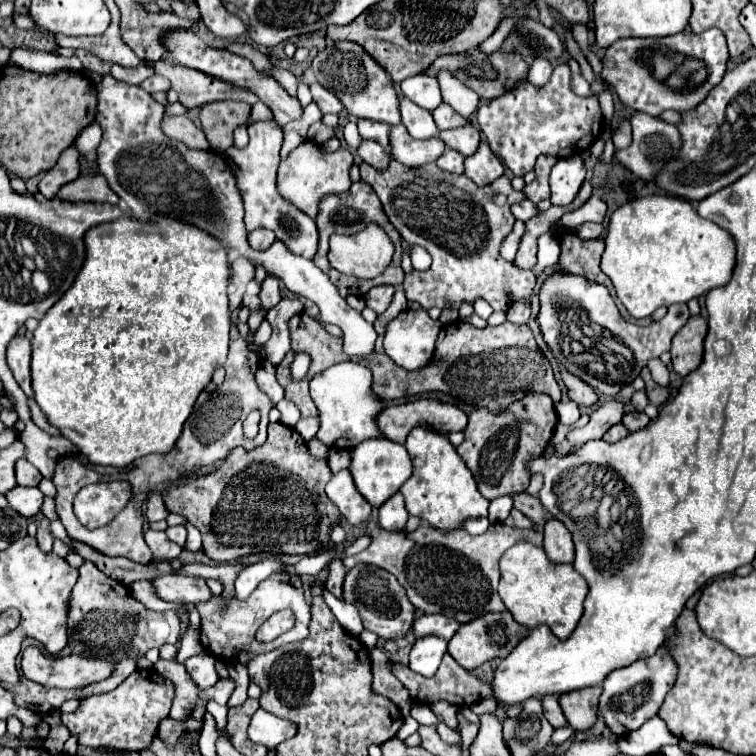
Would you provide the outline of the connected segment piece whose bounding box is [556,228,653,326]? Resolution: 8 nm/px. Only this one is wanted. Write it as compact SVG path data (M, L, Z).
M560 228L556 232L556 240L560 244L560 260L558 260L558 270L564 274L576 274L576 276L584 276L588 280L600 282L609 289L614 302L616 303L622 318L628 322L632 322L639 326L649 326L653 320L651 317L643 319L633 318L626 310L624 305L617 297L615 288L608 280L608 276L600 270L600 256L604 252L604 240L602 238L594 238L594 240L582 240L576 236L574 230L568 228Z

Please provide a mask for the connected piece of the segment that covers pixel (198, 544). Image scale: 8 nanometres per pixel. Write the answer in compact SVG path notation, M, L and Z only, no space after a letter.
M190 522L184 524L186 530L188 530L188 542L186 542L186 550L188 552L198 552L202 548L202 536L200 536L200 530L196 526L192 526Z

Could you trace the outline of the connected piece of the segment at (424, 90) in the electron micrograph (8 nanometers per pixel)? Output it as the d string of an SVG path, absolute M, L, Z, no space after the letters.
M416 74L400 82L400 90L406 98L410 98L414 104L418 104L424 110L434 110L442 104L440 88L434 76L428 74Z

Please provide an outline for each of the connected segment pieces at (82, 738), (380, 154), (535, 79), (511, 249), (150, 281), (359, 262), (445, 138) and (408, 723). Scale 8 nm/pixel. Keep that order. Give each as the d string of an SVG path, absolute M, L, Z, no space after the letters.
M134 670L118 688L108 694L88 696L72 714L62 714L62 722L82 746L112 746L120 750L146 750L158 734L158 724L168 718L174 700L174 684L160 676L150 676L146 690L146 670Z
M362 138L362 142L360 142L360 146L358 146L358 156L364 160L364 162L368 162L370 166L386 166L388 164L388 154L386 154L386 150L378 144L378 142L374 142L374 140L366 140L366 138Z
M536 58L536 62L532 62L528 80L534 86L546 86L548 80L550 80L550 76L552 76L552 64L548 60L544 60L544 58Z
M516 220L512 232L504 238L504 242L502 242L502 246L500 246L502 258L506 258L506 260L510 260L510 262L514 260L514 256L516 256L516 252L518 252L518 244L520 244L522 234L524 234L524 222Z
M118 218L112 224L100 224L94 226L86 234L86 262L76 276L76 282L72 288L46 312L46 316L40 320L38 328L32 336L32 390L34 400L38 402L40 410L44 412L46 420L64 436L68 438L78 450L92 462L102 466L114 466L114 468L126 468L136 458L148 456L148 454L164 454L170 452L176 440L180 438L182 424L192 412L192 406L198 398L198 394L206 388L206 384L212 380L212 374L216 368L220 368L226 362L228 354L228 330L230 330L230 316L228 316L228 280L230 280L230 268L226 266L228 248L216 238L208 238L202 230L196 230L196 226L188 226L182 222L172 222L168 218L156 218L154 224L140 224L134 218Z
M368 224L366 230L362 230L358 234L352 234L352 236L336 233L330 236L328 260L330 260L332 268L336 268L338 272L342 272L346 276L376 278L378 274L382 274L388 268L388 264L392 262L392 254L394 254L392 240L388 238L388 234L378 224Z
M466 124L466 126L462 126L462 128L444 130L444 132L440 132L438 136L440 136L440 140L442 140L448 148L460 152L462 156L472 156L472 154L476 152L478 144L480 144L480 132L478 132L478 128L472 126L472 124Z
M409 716L404 720L403 725L401 726L400 730L397 732L396 737L404 741L411 734L417 732L418 727L419 727L418 722L414 718Z

